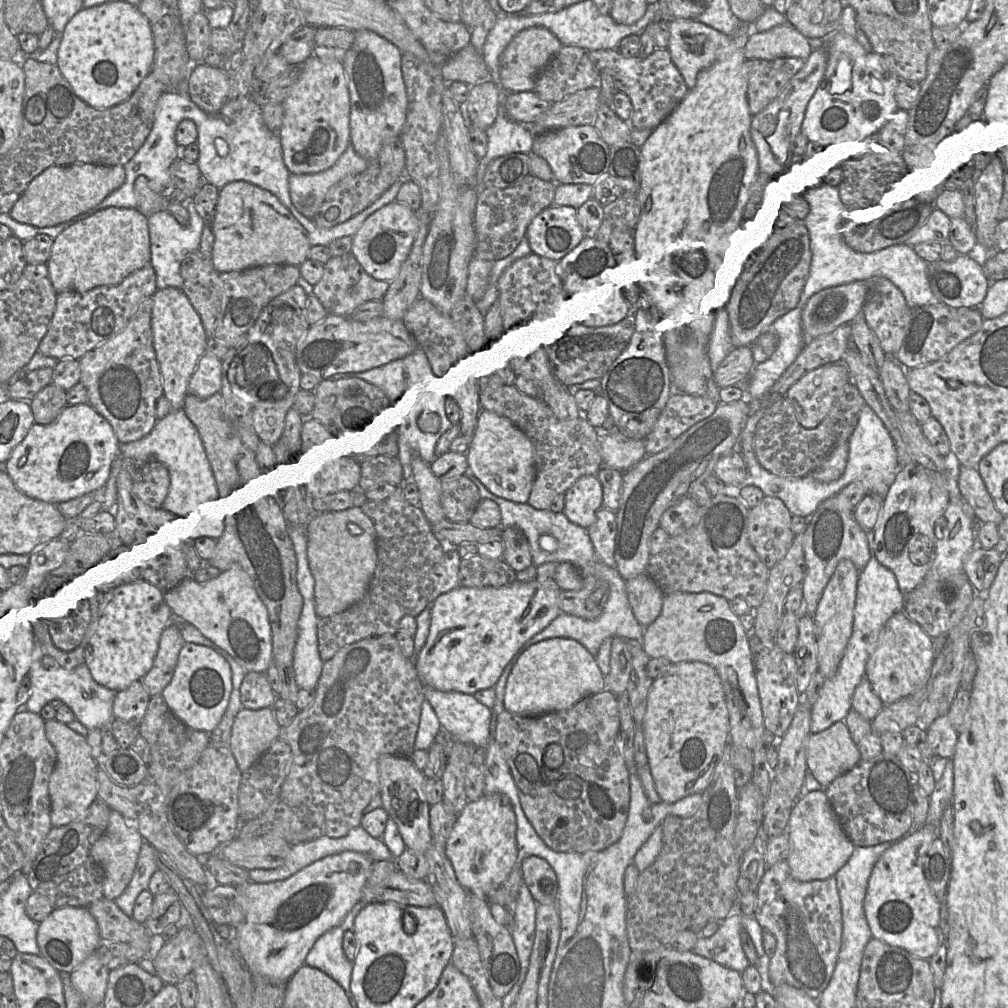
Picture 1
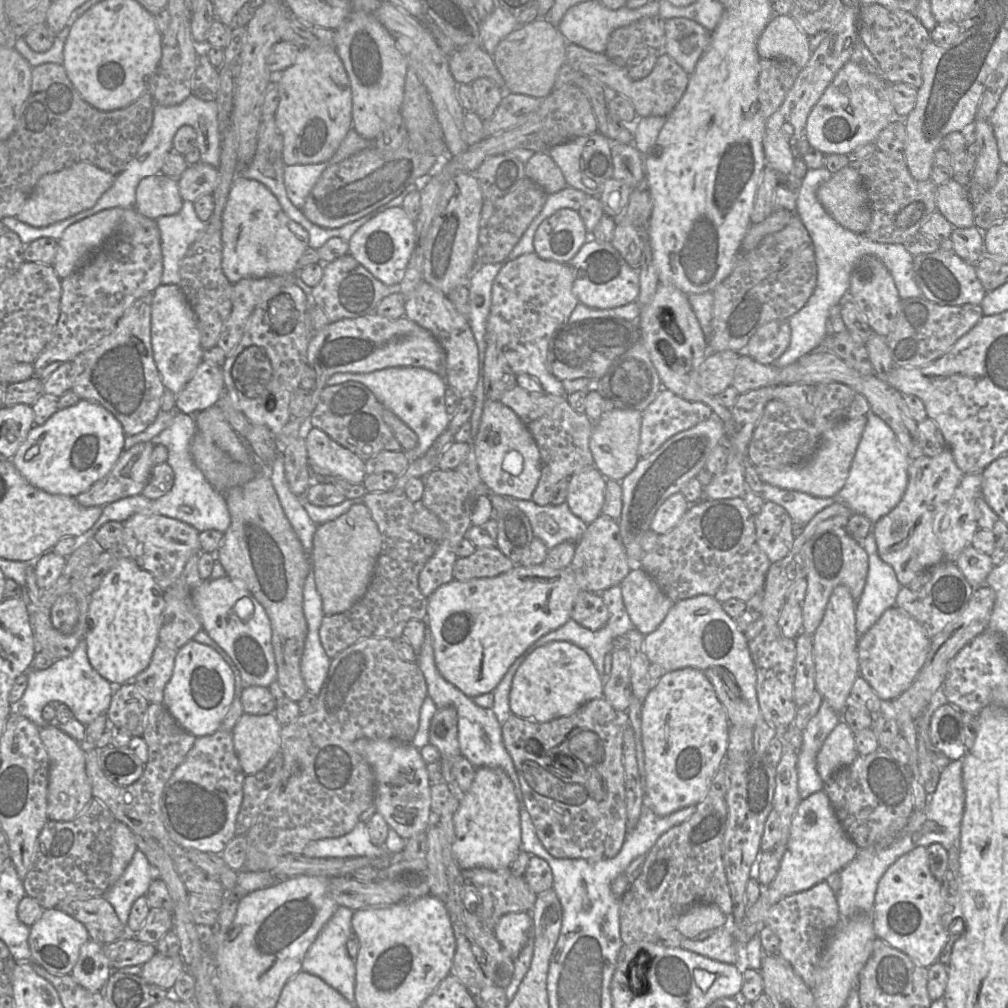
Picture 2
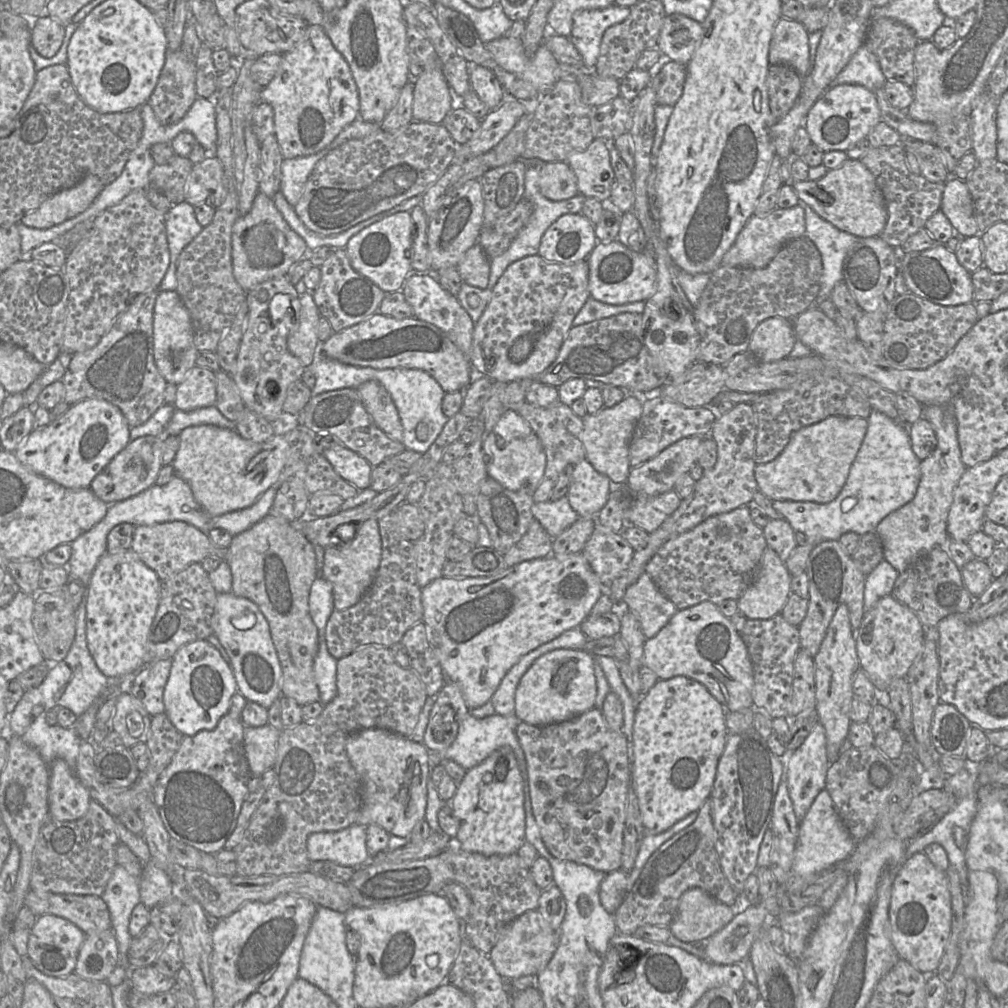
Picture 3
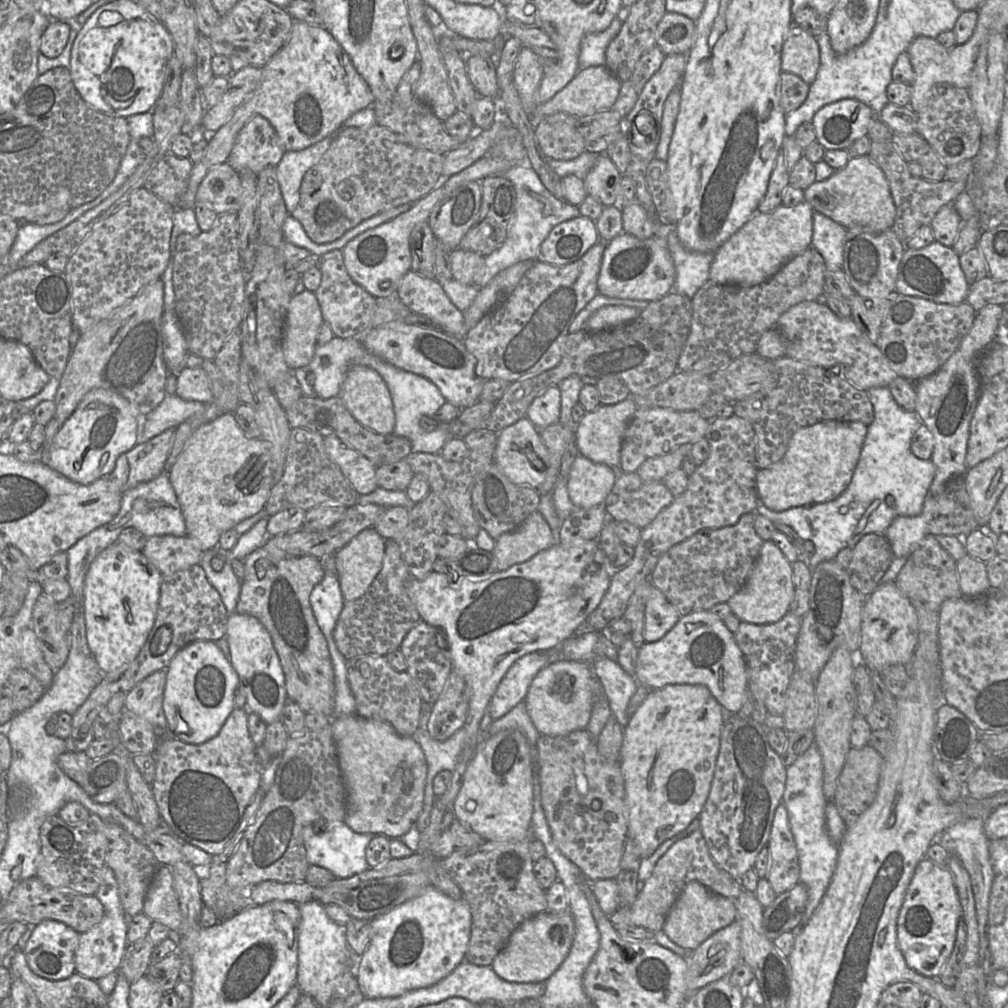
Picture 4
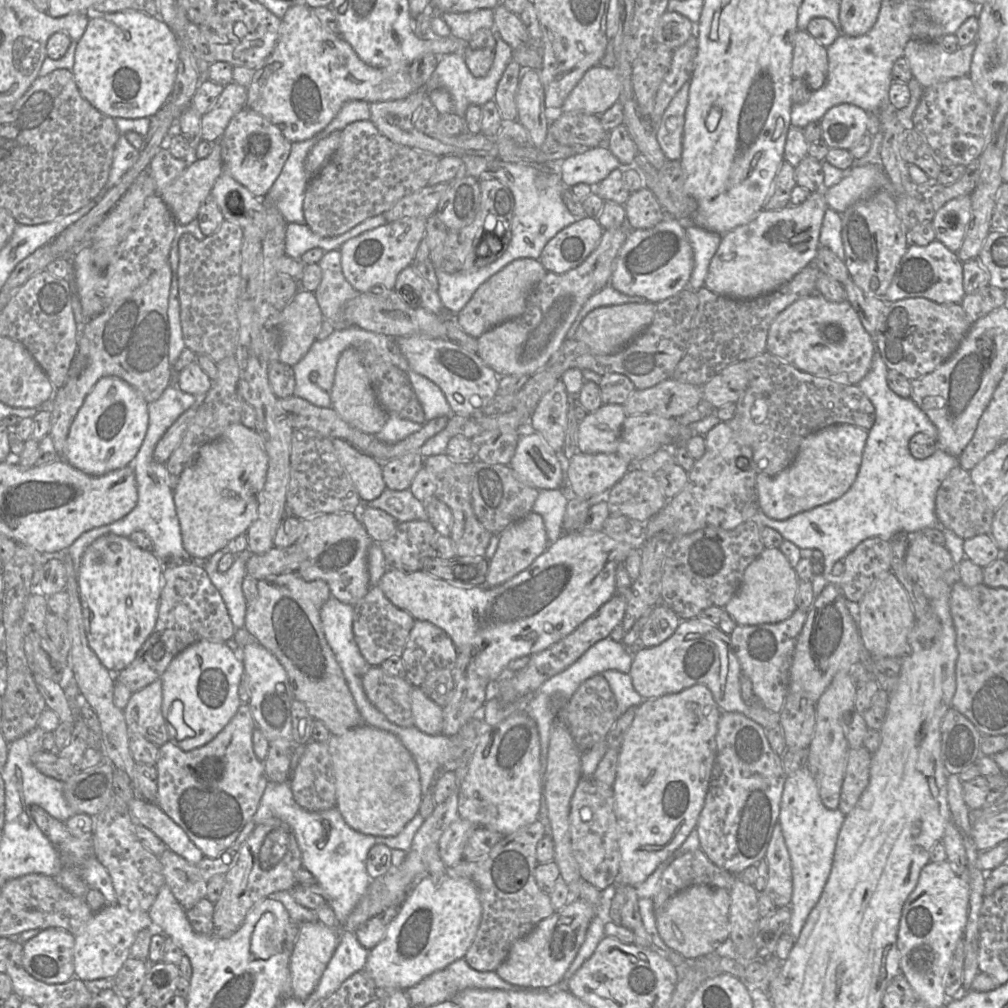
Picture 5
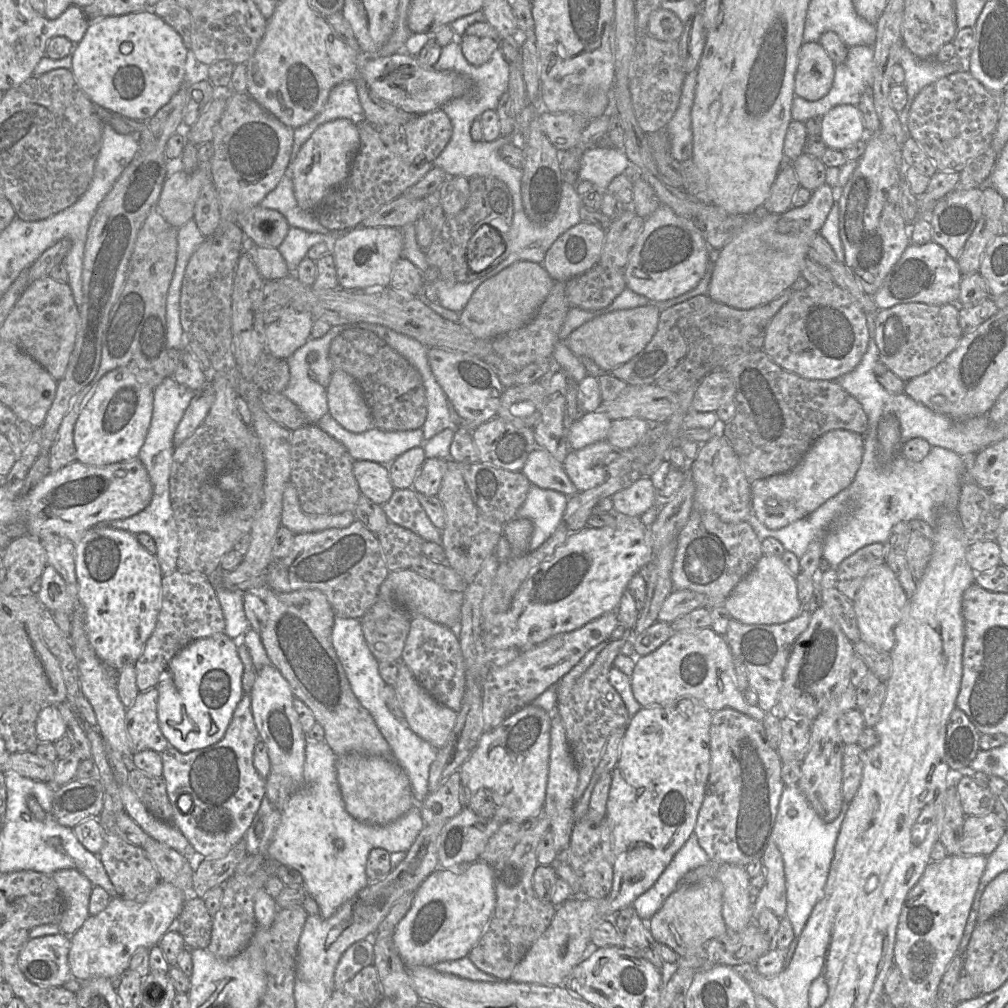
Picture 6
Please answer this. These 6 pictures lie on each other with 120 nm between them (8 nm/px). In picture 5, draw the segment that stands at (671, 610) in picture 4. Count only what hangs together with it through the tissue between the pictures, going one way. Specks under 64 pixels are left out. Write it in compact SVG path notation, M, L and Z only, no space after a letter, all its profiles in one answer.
M660 602L650 611L648 621L640 633L640 640L645 647L657 646L676 631L679 622L677 614Z

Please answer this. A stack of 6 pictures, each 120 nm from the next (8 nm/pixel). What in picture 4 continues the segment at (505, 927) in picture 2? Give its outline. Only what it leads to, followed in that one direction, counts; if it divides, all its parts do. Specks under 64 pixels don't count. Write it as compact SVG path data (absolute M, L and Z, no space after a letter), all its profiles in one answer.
M541 912L523 921L510 935L491 967L503 980L516 983L545 983L567 957L575 933L572 915Z

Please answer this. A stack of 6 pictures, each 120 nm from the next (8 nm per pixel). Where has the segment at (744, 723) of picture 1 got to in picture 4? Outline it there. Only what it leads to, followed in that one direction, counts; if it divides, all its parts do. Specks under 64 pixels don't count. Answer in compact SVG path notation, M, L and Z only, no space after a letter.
M709 610L681 616L662 639L645 642L638 649L634 678L650 690L669 684L705 685L718 703L732 713L741 709L748 689L747 665L734 634Z

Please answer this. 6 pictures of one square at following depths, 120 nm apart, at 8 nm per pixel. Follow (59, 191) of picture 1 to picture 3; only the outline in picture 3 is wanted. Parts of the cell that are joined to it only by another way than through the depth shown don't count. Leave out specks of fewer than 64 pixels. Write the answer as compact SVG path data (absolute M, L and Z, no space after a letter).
M89 174L74 187L46 199L36 210L26 214L21 222L36 229L47 229L62 223L84 212L104 187L100 178Z

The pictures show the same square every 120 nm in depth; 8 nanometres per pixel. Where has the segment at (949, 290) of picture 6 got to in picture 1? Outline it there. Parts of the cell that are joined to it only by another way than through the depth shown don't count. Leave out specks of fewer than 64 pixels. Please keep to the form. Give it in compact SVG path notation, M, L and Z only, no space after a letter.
M957 251L949 259L926 260L926 275L930 288L938 301L952 307L979 308L990 283L980 260L970 253Z

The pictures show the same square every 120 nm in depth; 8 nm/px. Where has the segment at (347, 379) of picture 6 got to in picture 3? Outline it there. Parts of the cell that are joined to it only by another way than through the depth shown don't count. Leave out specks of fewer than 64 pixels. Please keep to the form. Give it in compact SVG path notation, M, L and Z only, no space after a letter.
M375 380L364 382L357 389L376 426L393 440L402 442L403 427L400 417L386 389Z

